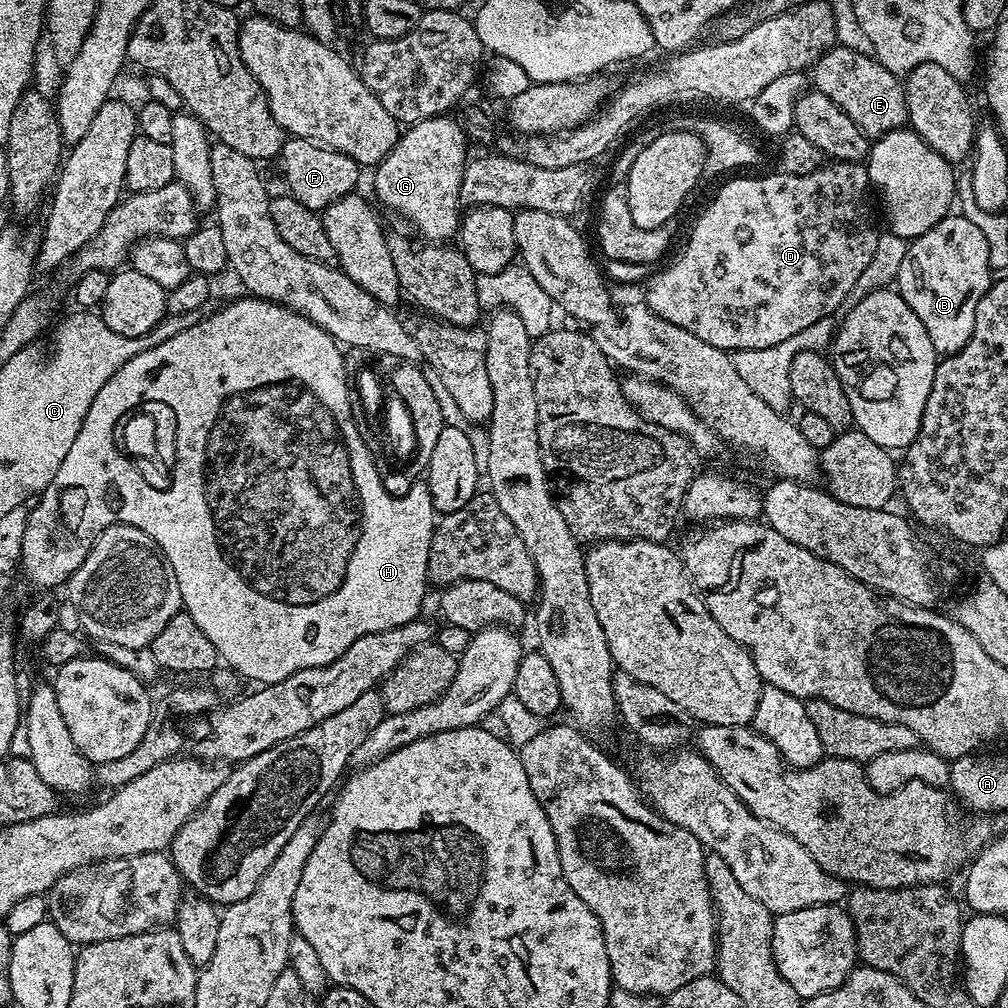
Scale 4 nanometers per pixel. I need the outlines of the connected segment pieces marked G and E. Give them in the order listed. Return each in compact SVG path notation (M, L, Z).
M445 114L442 116L435 116L434 118L426 118L422 122L417 124L409 124L407 127L401 131L398 142L390 150L390 154L386 154L386 158L380 161L379 164L375 165L374 172L376 172L376 177L373 178L372 184L376 187L376 196L389 208L392 212L397 212L402 219L408 220L408 224L413 228L414 231L420 235L420 238L423 238L428 242L448 242L457 235L459 226L461 224L462 212L459 211L459 208L462 208L462 201L460 198L460 191L462 190L462 178L464 177L464 168L467 166L470 153L468 153L468 148L470 149L470 141L468 136L464 132L463 123L459 119L456 120L452 117L452 114Z
M833 46L816 59L810 69L813 89L834 102L870 138L884 136L908 124L908 107L901 77L886 70L872 56L863 56L849 48Z

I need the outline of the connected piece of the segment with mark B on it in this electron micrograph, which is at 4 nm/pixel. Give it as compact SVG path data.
M961 214L945 216L908 245L894 284L906 306L918 314L918 322L926 326L926 334L941 357L962 350L974 330L978 302L994 282L989 258L985 235Z

